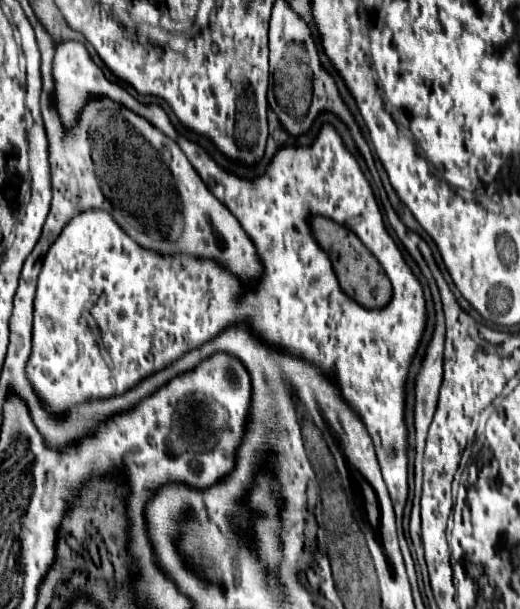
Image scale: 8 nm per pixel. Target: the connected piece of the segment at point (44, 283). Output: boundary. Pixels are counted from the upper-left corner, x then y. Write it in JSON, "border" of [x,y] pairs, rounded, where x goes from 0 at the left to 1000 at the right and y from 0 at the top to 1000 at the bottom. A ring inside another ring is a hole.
{"border":[[[125,67],[110,74],[102,94],[102,136],[106,136],[106,179],[125,212],[140,212],[156,192],[156,176],[175,163],[202,159],[221,169],[240,172],[248,182],[283,195],[294,209],[333,228],[371,278],[383,284],[398,310],[456,356],[475,386],[498,409],[498,419],[510,435],[510,452],[494,478],[471,475],[463,463],[437,442],[412,429],[383,429],[371,422],[302,422],[271,409],[252,389],[233,383],[233,373],[217,366],[206,350],[179,343],[179,350],[156,350],[140,360],[117,383],[117,389],[98,402],[87,419],[87,435],[75,452],[65,491],[67,527],[63,527],[63,580],[50,603],[52,619],[79,655],[87,658],[98,678],[121,678],[129,668],[190,652],[217,652],[275,619],[317,603],[317,593],[333,593],[371,570],[402,560],[410,550],[425,547],[437,534],[456,524],[475,524],[490,547],[502,547],[510,557],[529,560],[548,576],[579,583],[590,593],[602,593],[633,626],[648,629],[660,652],[702,691],[710,714],[721,727],[721,741],[733,777],[752,823],[760,826],[763,865],[775,878],[771,846],[783,823],[783,701],[775,691],[775,635],[790,589],[806,570],[806,557],[817,540],[817,491],[810,465],[790,448],[787,435],[775,429],[771,412],[760,396],[748,389],[737,369],[733,346],[721,333],[717,314],[698,291],[683,258],[663,245],[656,225],[637,205],[625,205],[598,241],[579,245],[540,245],[525,258],[517,278],[506,291],[490,297],[460,294],[444,284],[433,284],[379,235],[367,235],[344,222],[317,182],[302,172],[271,172],[244,149],[202,130],[198,117],[175,100],[167,80],[148,67]],[[594,353],[621,353],[640,360],[652,369],[675,376],[698,402],[725,422],[744,455],[756,465],[756,494],[740,507],[702,507],[675,494],[656,475],[629,419],[606,399],[594,376]]]}

